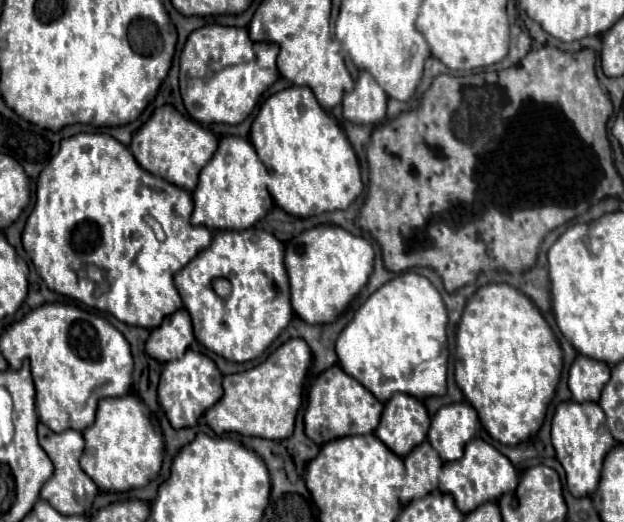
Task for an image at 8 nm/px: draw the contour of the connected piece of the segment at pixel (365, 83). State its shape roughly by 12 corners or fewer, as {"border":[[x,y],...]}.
{"border":[[369,73],[343,97],[355,125],[385,121],[387,93]]}

